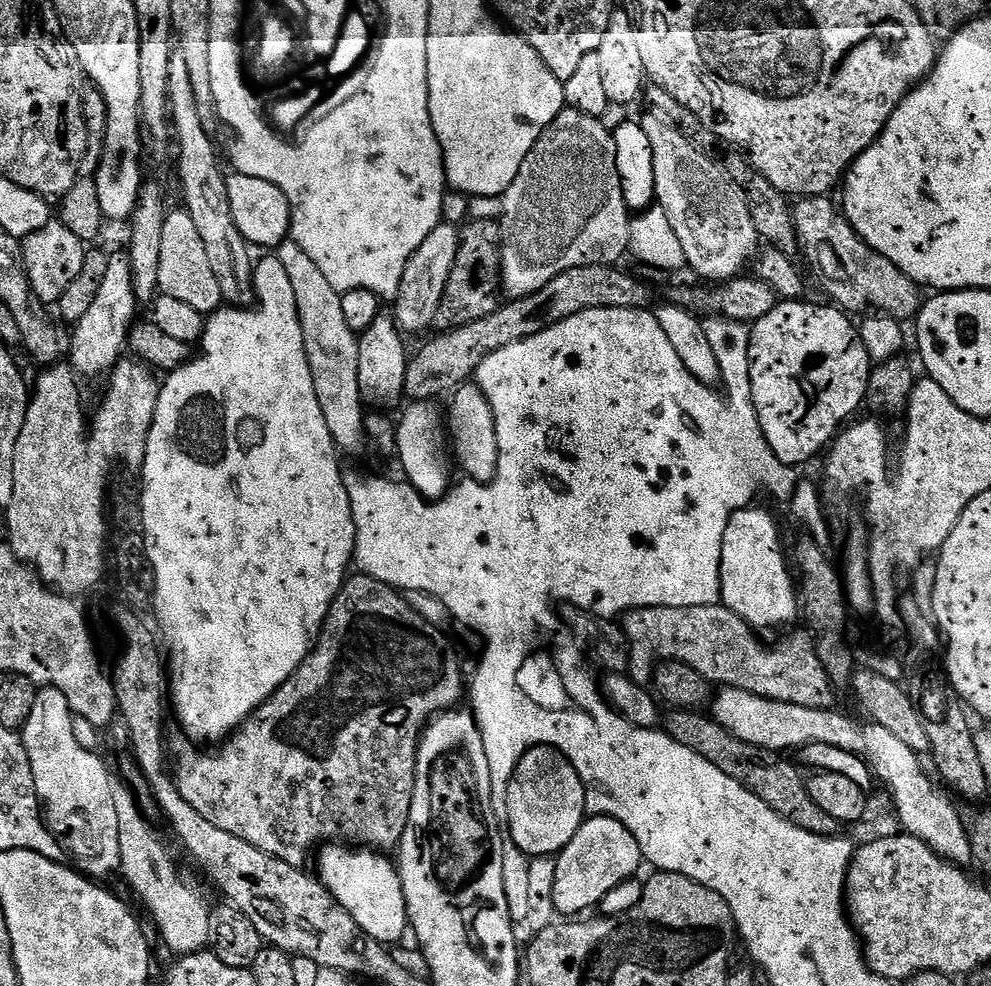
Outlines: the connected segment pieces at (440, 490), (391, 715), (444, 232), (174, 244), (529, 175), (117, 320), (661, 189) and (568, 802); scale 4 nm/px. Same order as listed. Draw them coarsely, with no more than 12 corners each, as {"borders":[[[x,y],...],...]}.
{"borders":[[[432,402],[396,425],[396,456],[432,502],[448,495],[450,437]],[[349,575],[312,652],[174,764],[210,826],[295,868],[395,849],[461,657]],[[441,222],[410,258],[394,298],[405,333],[435,325],[460,228]],[[187,210],[169,211],[160,292],[211,314],[222,304]],[[567,106],[502,197],[500,275],[534,295],[619,265],[616,137]],[[109,255],[102,287],[70,336],[70,364],[103,377],[137,319],[127,255]],[[648,114],[655,203],[712,282],[762,248],[744,193]],[[531,748],[502,801],[511,843],[555,857],[586,819],[578,770]]]}

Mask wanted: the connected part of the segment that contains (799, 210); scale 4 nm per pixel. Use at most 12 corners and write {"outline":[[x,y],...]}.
{"outline":[[828,196],[792,213],[799,251],[848,314],[901,322],[921,285],[852,229]]}

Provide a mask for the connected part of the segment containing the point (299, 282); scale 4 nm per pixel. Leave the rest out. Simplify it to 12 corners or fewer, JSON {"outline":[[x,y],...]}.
{"outline":[[291,238],[274,255],[296,295],[322,418],[366,444],[358,334],[341,293]]}

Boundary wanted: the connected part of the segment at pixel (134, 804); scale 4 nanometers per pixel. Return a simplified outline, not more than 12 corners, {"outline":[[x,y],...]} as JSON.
{"outline":[[112,785],[119,875],[173,957],[208,948],[210,904],[133,791]]}

